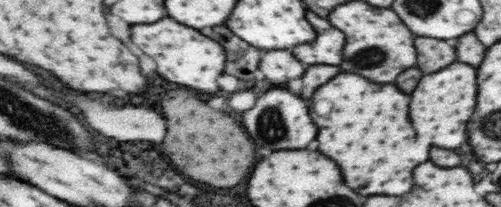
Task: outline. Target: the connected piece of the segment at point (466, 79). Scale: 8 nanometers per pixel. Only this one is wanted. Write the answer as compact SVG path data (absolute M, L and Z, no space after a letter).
M461 62L423 76L413 90L413 130L417 130L417 136L437 148L459 148L467 140L465 122L475 106L475 90L475 70Z

